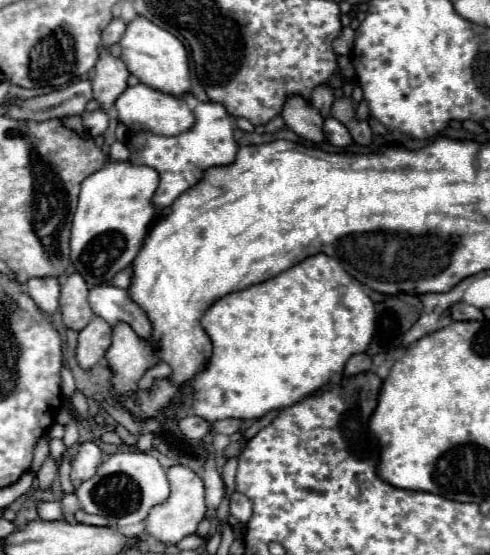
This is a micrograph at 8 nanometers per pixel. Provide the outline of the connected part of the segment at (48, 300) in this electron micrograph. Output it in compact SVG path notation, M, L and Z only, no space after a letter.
M53 276L29 278L27 280L27 294L47 314L53 314L59 310L59 282Z

